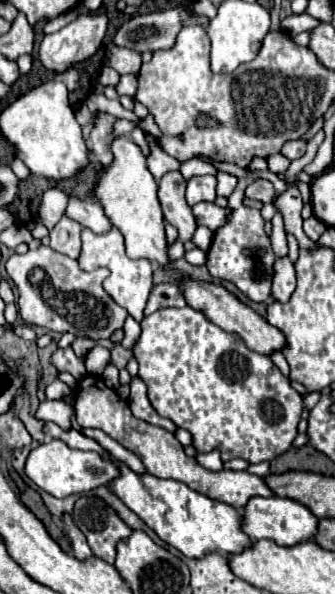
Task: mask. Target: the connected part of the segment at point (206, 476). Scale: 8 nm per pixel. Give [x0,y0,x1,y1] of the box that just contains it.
[75,374,273,508]

